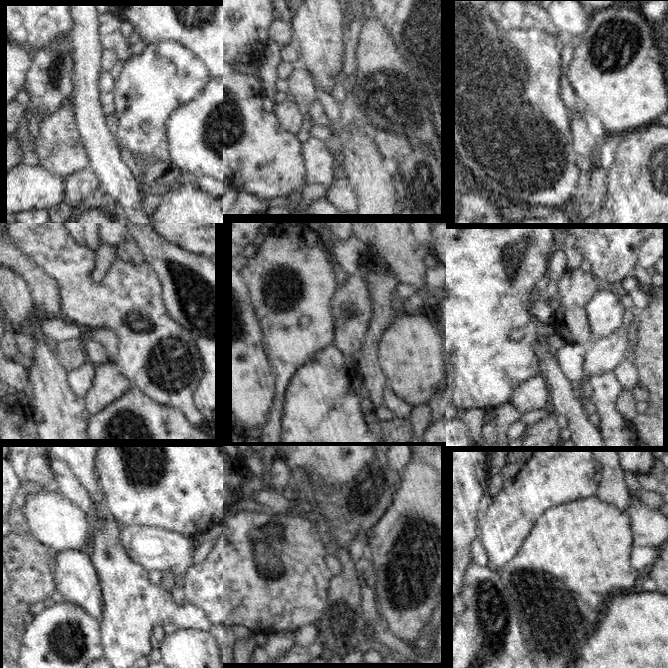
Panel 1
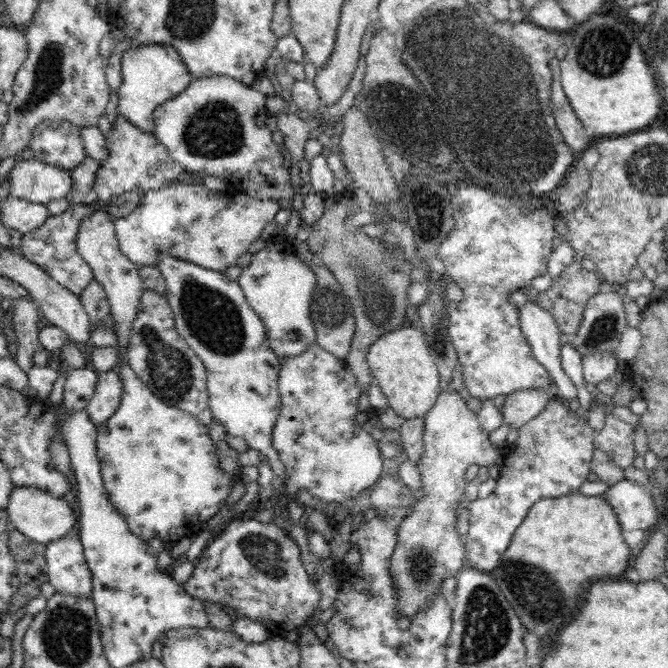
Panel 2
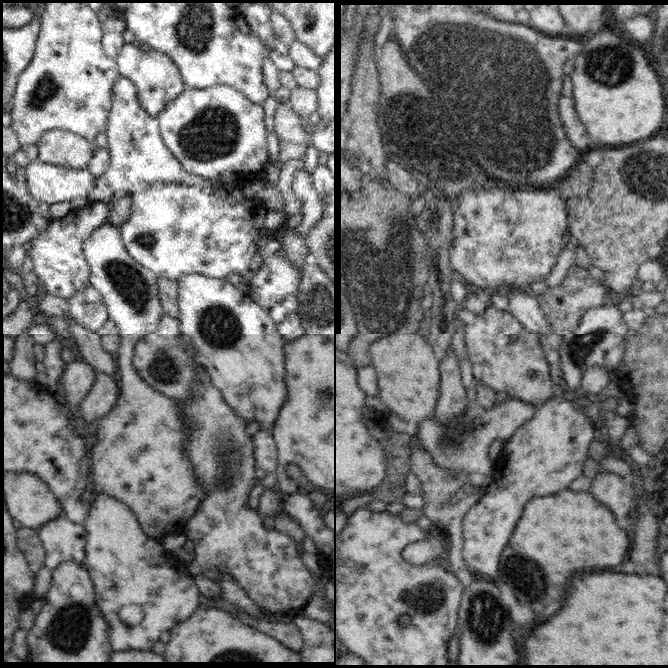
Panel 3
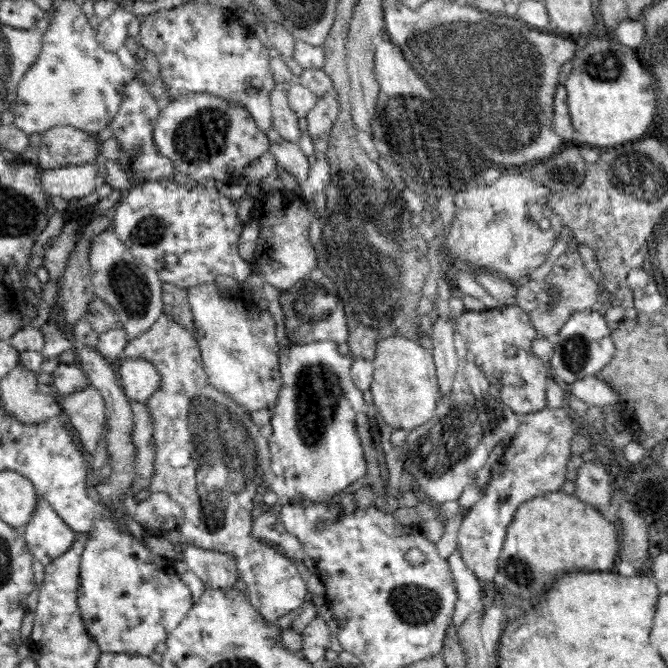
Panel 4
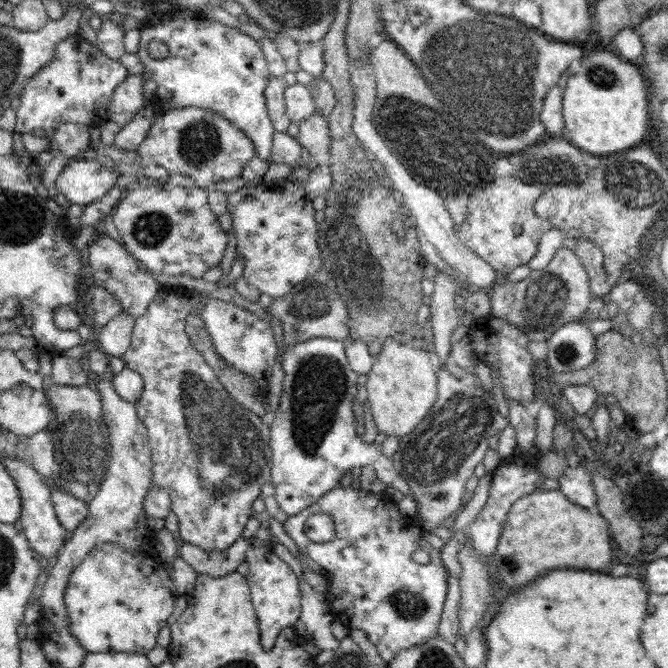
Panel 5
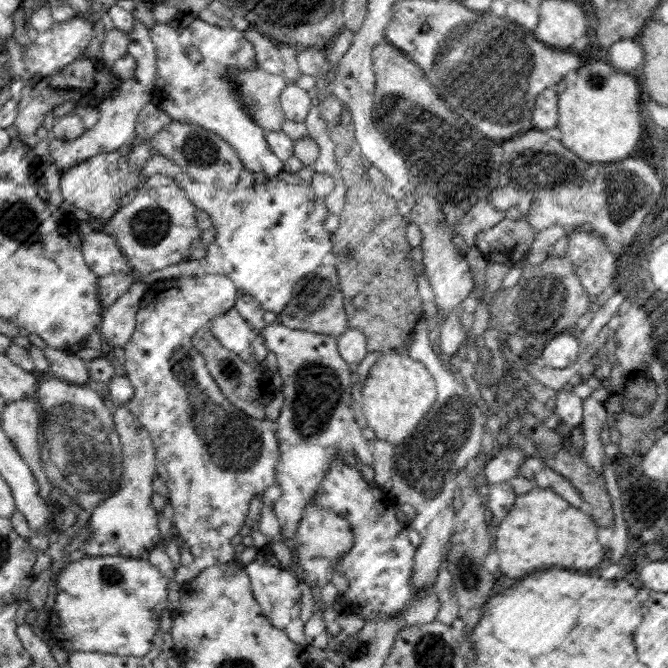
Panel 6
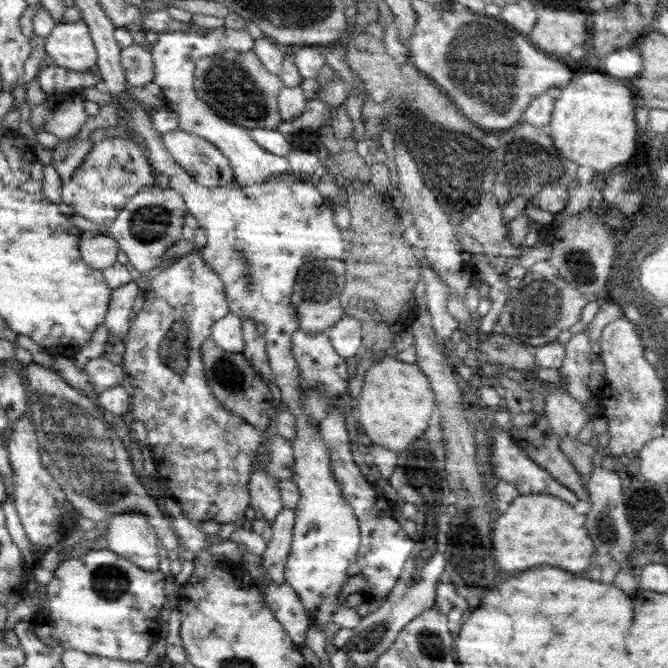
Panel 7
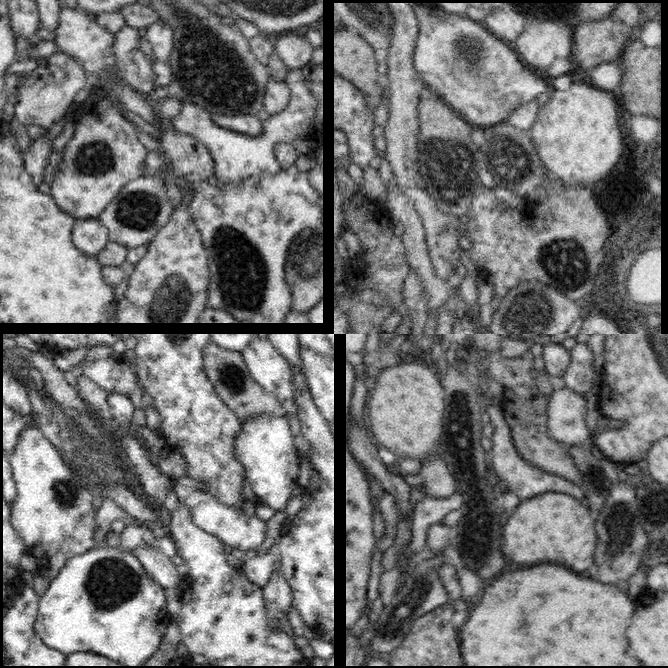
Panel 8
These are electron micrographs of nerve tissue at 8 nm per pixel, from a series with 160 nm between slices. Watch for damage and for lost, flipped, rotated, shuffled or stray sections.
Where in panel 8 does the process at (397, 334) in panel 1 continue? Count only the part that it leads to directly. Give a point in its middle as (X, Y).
(405, 414)

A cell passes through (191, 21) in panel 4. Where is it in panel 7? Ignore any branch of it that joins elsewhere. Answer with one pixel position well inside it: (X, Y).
(175, 54)

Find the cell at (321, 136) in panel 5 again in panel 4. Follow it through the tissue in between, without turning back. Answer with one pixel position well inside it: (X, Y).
(320, 122)

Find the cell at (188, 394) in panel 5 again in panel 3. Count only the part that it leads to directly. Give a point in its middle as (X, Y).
(229, 538)

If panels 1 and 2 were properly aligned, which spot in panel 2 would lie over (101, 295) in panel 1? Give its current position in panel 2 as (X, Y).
(109, 301)

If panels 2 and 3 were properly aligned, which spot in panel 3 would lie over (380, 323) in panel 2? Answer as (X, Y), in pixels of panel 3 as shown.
(387, 327)

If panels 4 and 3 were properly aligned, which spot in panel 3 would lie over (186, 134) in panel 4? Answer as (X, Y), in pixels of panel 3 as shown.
(188, 136)

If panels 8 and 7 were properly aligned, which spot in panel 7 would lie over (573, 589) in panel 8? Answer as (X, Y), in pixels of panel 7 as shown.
(562, 591)

